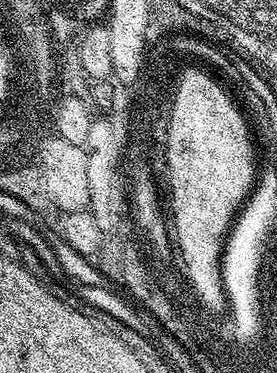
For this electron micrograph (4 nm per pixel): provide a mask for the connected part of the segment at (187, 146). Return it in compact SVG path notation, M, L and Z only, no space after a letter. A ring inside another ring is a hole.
M189 73L183 87L178 90L178 106L177 116L171 125L170 133L170 179L167 182L167 188L172 193L172 225L176 228L176 245L180 248L180 257L184 260L182 263L183 272L192 272L192 282L194 287L199 290L202 303L206 303L207 309L220 313L222 305L225 303L225 274L222 272L222 258L225 256L226 238L229 236L230 230L233 228L234 222L237 220L237 214L245 206L245 202L249 198L255 183L257 181L258 167L256 161L252 158L252 141L247 137L248 125L244 122L242 114L236 110L234 102L228 98L228 93L220 85L212 85L214 83L211 76L201 79L199 75Z

